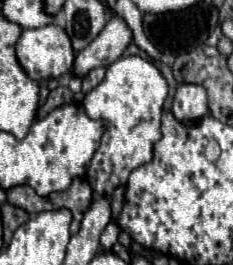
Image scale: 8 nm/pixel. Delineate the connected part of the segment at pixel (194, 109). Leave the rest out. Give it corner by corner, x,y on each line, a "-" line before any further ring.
181,84
173,100
173,116
183,124
195,124
201,116
207,116
207,92
195,84

